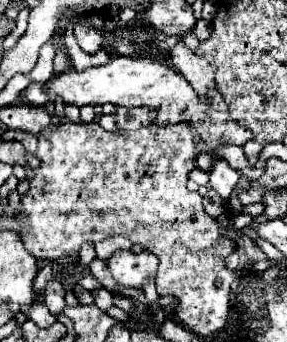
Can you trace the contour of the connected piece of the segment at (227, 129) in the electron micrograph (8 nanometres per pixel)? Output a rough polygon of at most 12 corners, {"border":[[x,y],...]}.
{"border":[[124,58],[32,82],[32,106],[146,106],[154,124],[188,122],[208,154],[254,138],[174,68]]}

